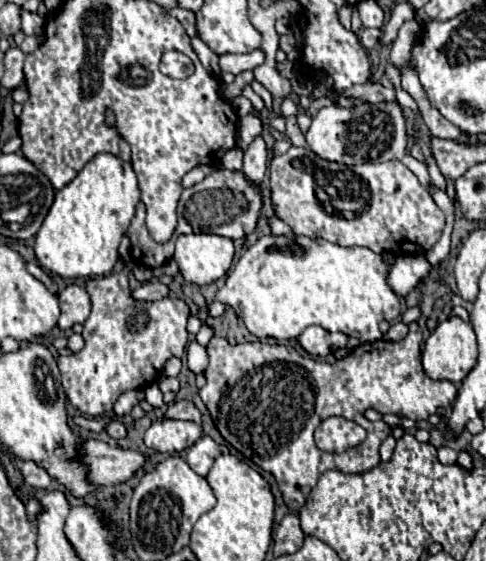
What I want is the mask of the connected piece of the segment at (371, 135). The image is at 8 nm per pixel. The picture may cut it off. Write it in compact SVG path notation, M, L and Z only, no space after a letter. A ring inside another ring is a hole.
M365 102L359 108L339 108L335 104L325 106L313 118L313 124L307 132L307 146L323 160L339 162L345 166L401 160L407 154L403 108L399 104L389 104L389 102L381 104Z

